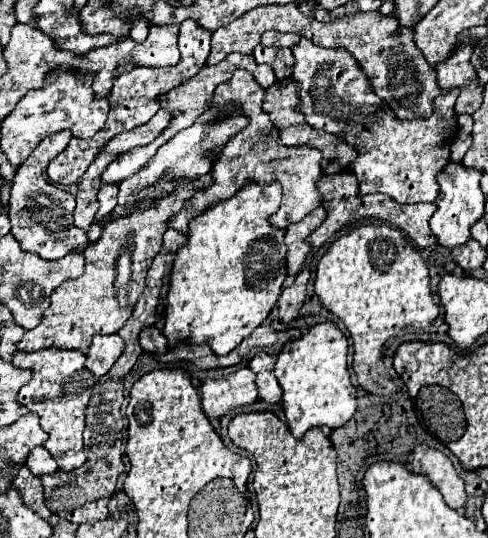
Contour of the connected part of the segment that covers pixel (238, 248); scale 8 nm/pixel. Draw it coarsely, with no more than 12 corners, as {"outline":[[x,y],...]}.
{"outline":[[280,183],[190,221],[162,333],[230,353],[276,305]]}

